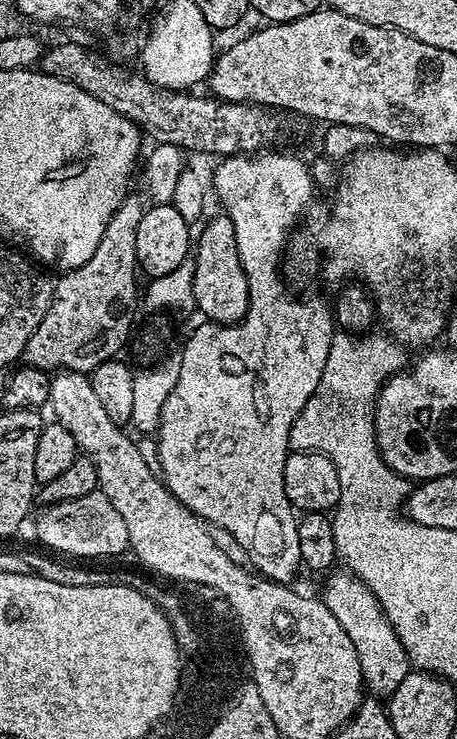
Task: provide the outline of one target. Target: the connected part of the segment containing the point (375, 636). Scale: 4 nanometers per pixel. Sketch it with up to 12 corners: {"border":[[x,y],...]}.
{"border":[[333,571],[322,593],[358,650],[367,691],[413,671],[376,595]]}

